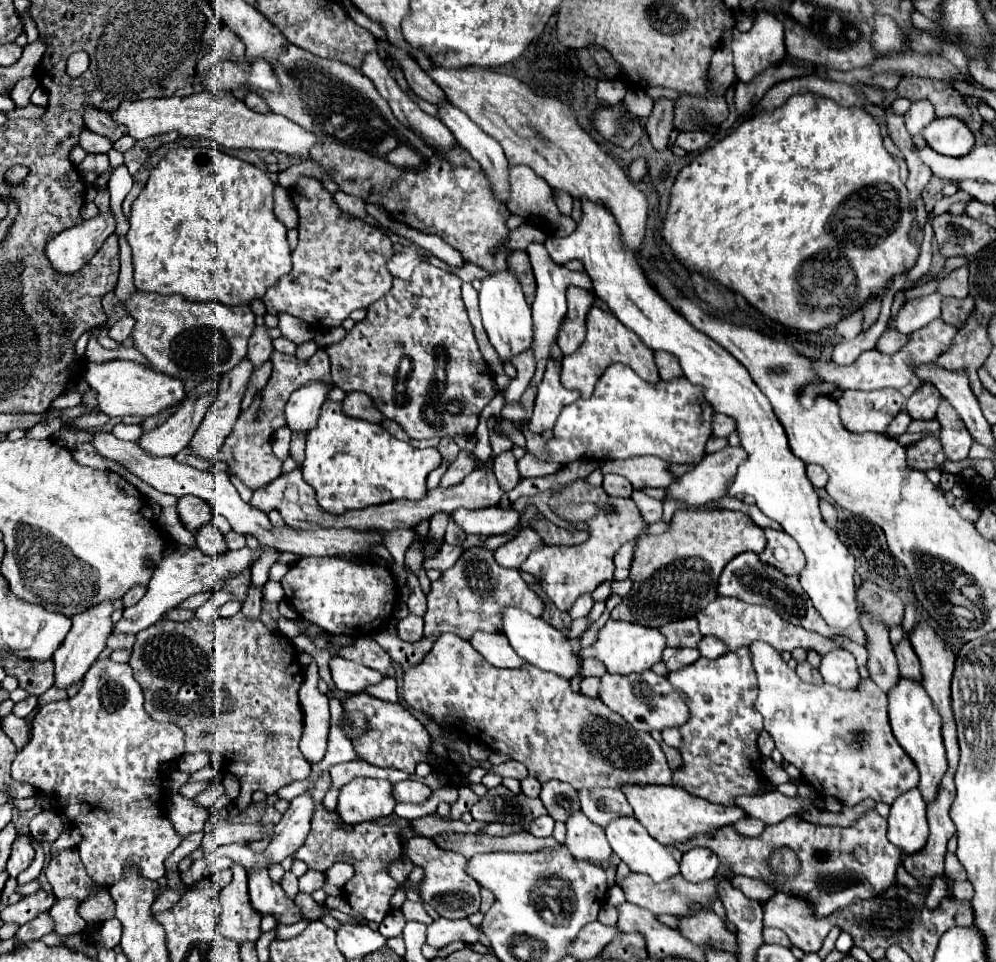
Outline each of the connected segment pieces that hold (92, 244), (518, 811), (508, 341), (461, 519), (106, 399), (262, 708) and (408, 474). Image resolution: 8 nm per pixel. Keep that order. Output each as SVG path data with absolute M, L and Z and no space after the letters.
M98 213L96 217L52 237L46 245L46 257L54 271L60 275L78 273L102 247L102 243L114 233L114 229L114 215Z
M504 785L490 789L486 797L482 797L472 807L472 817L476 821L500 821L500 823L522 823L530 825L534 817L546 815L540 799L530 799L526 795L514 795Z
M510 271L492 273L488 279L482 281L480 311L482 311L482 323L484 323L484 329L488 333L488 339L490 339L492 347L496 349L506 375L514 379L517 370L512 365L512 357L530 347L530 339L534 337L534 327L532 327L530 305L524 299L524 293L522 293L518 279Z
M490 507L490 509L458 509L452 513L454 521L466 531L466 533L476 533L476 535L500 535L508 533L512 527L520 525L520 515L514 509L500 509L500 507Z
M108 361L108 363L90 363L86 365L82 379L98 391L98 409L108 417L138 415L142 419L158 415L160 411L178 405L186 397L184 383L176 377L162 375L150 367L144 367L134 361Z
M238 613L234 617L218 617L212 623L204 623L196 617L190 619L190 621L184 621L184 623L174 623L174 621L164 621L162 619L162 621L150 625L148 629L144 629L136 635L134 651L132 651L132 657L130 657L130 667L134 671L134 679L140 683L142 691L144 691L146 711L154 717L154 721L174 723L176 727L180 727L184 731L186 753L208 751L210 753L210 763L214 765L214 769L218 773L232 773L232 775L238 777L241 789L234 804L241 812L252 802L252 794L255 791L264 791L266 795L274 795L280 787L290 785L294 781L304 781L312 773L310 763L304 759L304 755L298 749L298 743L300 743L300 737L302 737L302 709L300 709L298 689L304 681L304 671L300 669L300 663L298 663L298 651L286 635L268 629L260 619L246 619L242 613Z
M326 401L320 411L318 427L306 439L304 481L314 487L318 505L332 515L352 509L380 505L394 499L422 499L426 495L426 477L440 465L440 453L434 447L414 449L392 437L382 425L346 417L338 401Z

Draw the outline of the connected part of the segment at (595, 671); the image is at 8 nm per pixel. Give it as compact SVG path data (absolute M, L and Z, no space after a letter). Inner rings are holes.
M584 659L582 661L582 671L580 671L582 679L584 677L592 677L592 675L600 677L602 673L606 673L606 671L604 671L604 665L600 661L594 661L594 659Z

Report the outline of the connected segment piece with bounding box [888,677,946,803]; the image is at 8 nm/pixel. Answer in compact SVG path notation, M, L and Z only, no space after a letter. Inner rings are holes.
M900 679L898 685L888 693L890 701L890 725L896 741L900 747L908 753L908 757L916 763L920 771L920 793L926 803L932 803L936 799L938 783L942 775L946 773L946 751L940 735L940 715L934 709L930 697L926 695L926 689L920 683Z

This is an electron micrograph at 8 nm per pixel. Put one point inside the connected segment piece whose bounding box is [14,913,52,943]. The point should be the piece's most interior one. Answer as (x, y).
(42, 924)

